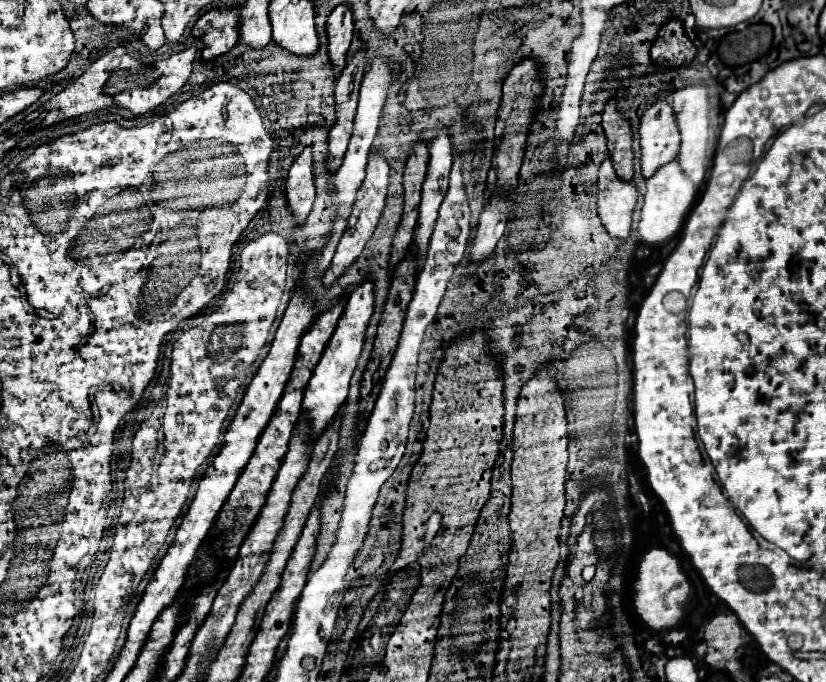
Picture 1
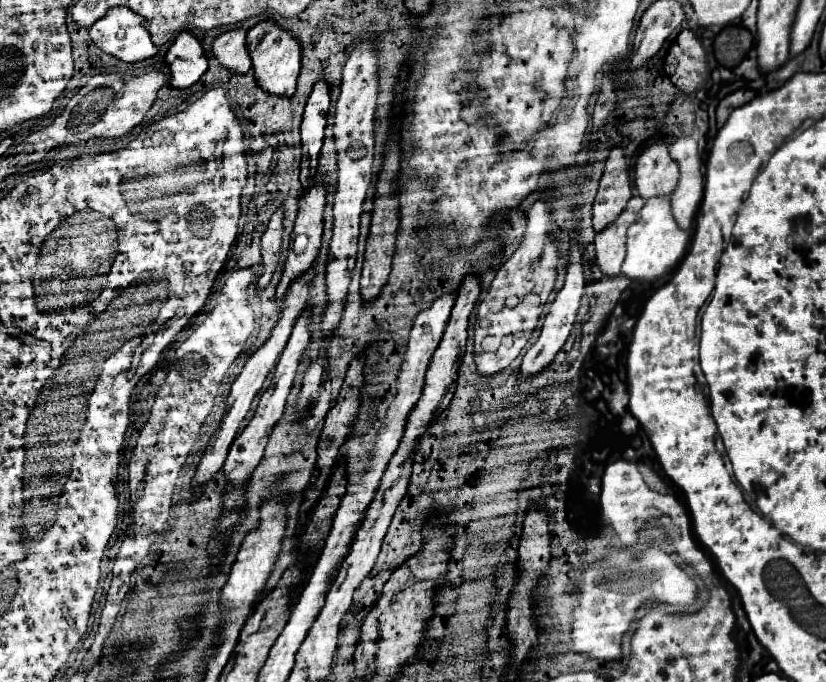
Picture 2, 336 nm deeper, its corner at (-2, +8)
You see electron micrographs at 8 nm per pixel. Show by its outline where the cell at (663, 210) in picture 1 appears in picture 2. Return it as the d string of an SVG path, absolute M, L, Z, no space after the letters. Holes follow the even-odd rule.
M650 197L638 211L636 223L628 227L628 253L622 265L622 273L630 279L654 281L656 277L662 277L664 273L670 273L678 267L678 261L682 261L682 257L686 255L688 243L690 233L680 229L680 225L676 223L670 207L670 197Z

